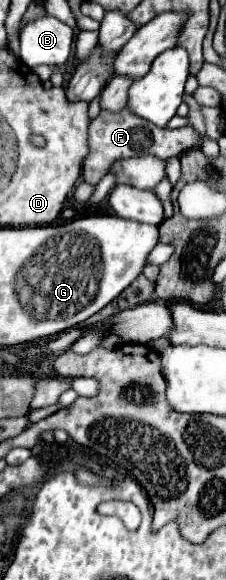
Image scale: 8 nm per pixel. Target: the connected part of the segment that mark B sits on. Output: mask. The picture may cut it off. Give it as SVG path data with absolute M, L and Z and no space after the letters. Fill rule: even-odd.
M54 16L30 22L20 34L20 60L34 68L40 64L62 66L72 54L74 30Z

